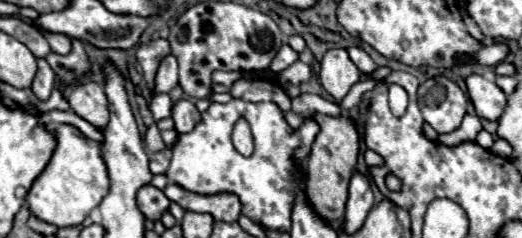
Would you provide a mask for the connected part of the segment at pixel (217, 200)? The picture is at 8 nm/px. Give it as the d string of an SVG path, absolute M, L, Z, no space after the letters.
M177 184L165 186L165 196L171 202L177 202L183 210L199 212L199 214L211 214L213 220L221 222L237 222L241 212L241 202L235 194L215 194L215 196L201 196L187 192L185 188Z

